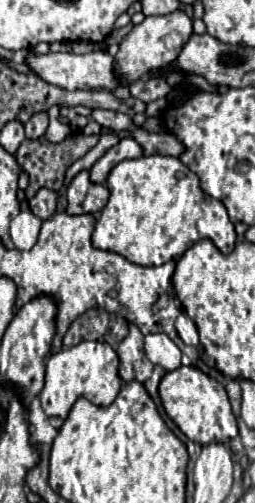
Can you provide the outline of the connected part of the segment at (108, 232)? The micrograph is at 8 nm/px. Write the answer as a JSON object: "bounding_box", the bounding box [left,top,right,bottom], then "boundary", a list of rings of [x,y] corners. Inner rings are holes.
{"bounding_box":[91,154,237,266],"boundary":[[[155,154],[155,156],[123,160],[109,172],[105,184],[107,184],[111,196],[97,218],[97,226],[95,226],[95,232],[91,238],[93,246],[99,250],[109,250],[109,252],[121,254],[123,258],[127,258],[129,262],[139,264],[139,266],[161,266],[161,264],[185,254],[185,250],[189,250],[189,246],[193,246],[195,242],[199,242],[203,238],[213,240],[213,244],[223,254],[229,254],[235,246],[237,236],[235,236],[233,224],[229,222],[225,204],[207,196],[199,188],[197,176],[185,164],[181,164],[179,158]]]}

